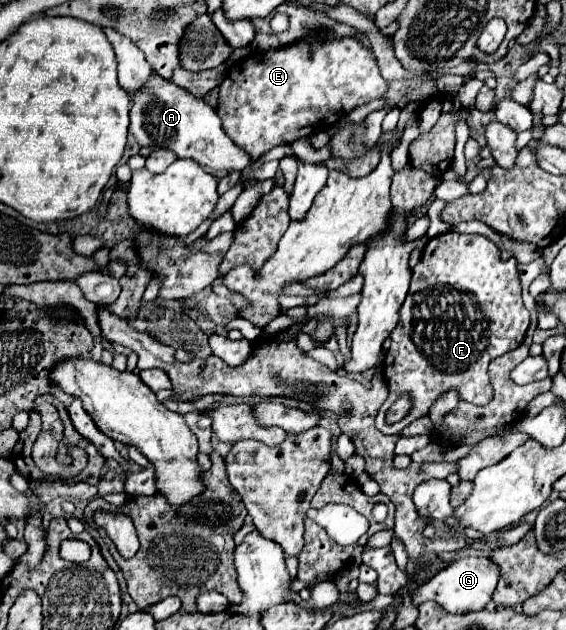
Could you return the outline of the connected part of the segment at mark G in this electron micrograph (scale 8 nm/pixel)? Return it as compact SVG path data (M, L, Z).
M467 556L451 562L447 568L439 570L429 582L419 584L417 580L411 580L407 584L413 606L419 606L427 600L433 600L441 604L451 614L463 614L463 612L479 612L485 610L487 602L493 598L493 592L499 584L499 566L489 556Z

